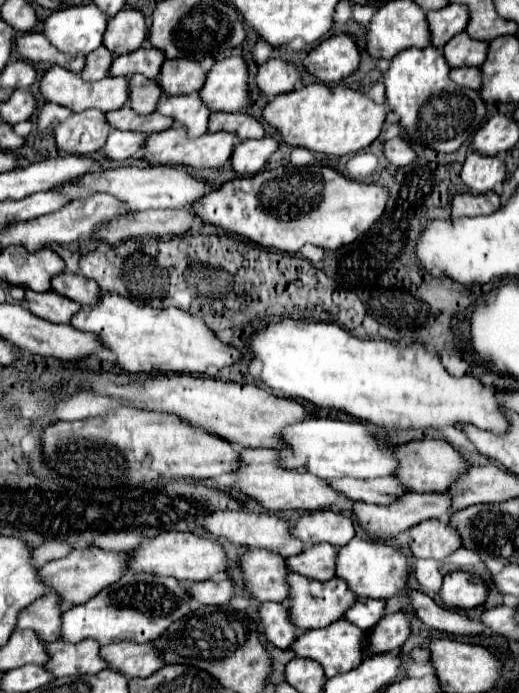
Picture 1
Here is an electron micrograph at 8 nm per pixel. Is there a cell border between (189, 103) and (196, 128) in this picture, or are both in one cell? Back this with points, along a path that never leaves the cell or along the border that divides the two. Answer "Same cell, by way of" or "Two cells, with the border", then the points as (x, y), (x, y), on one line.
Same cell, by way of (191, 116)

